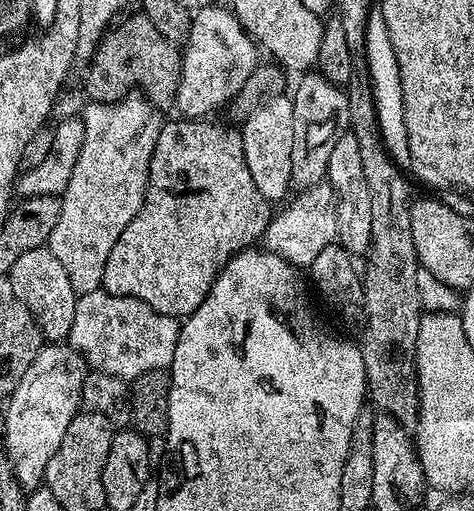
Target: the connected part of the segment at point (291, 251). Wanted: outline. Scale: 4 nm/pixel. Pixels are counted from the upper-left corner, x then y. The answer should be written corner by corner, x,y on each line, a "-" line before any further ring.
327,182
298,191
296,195
292,197
290,208
278,211
269,221
263,244
268,251
279,254
291,265
308,266
315,262
323,246
337,240
337,196

